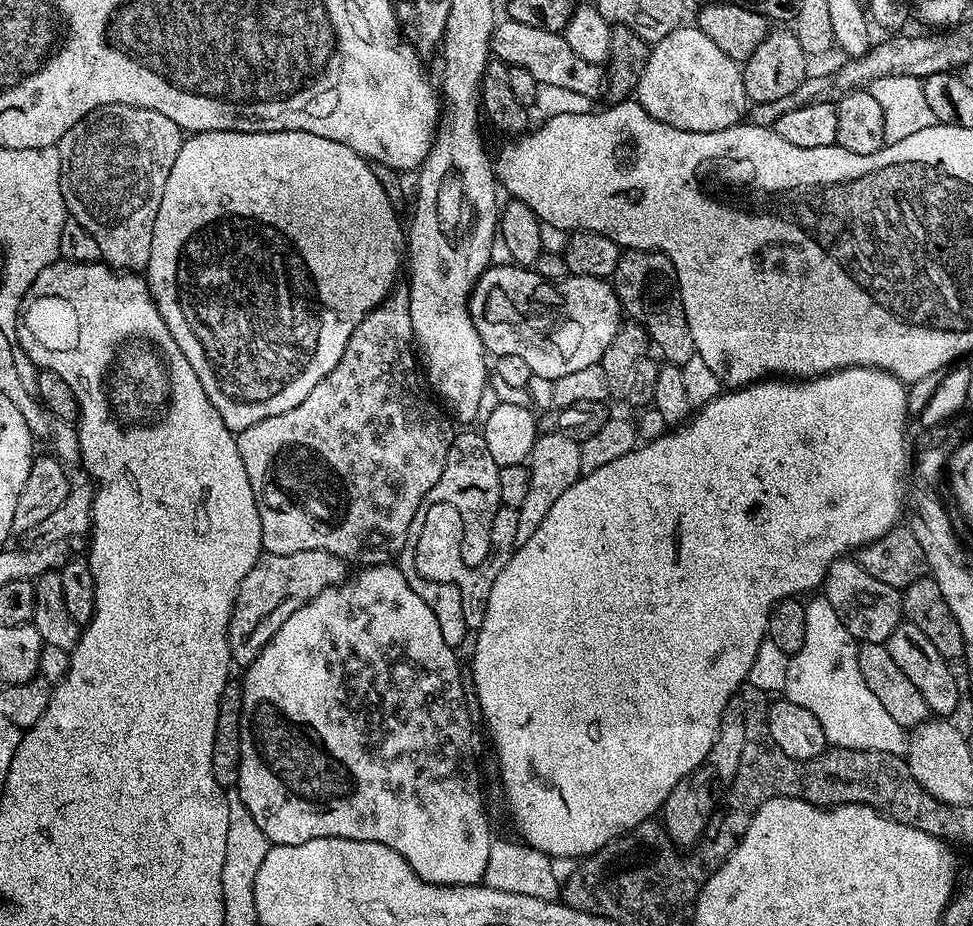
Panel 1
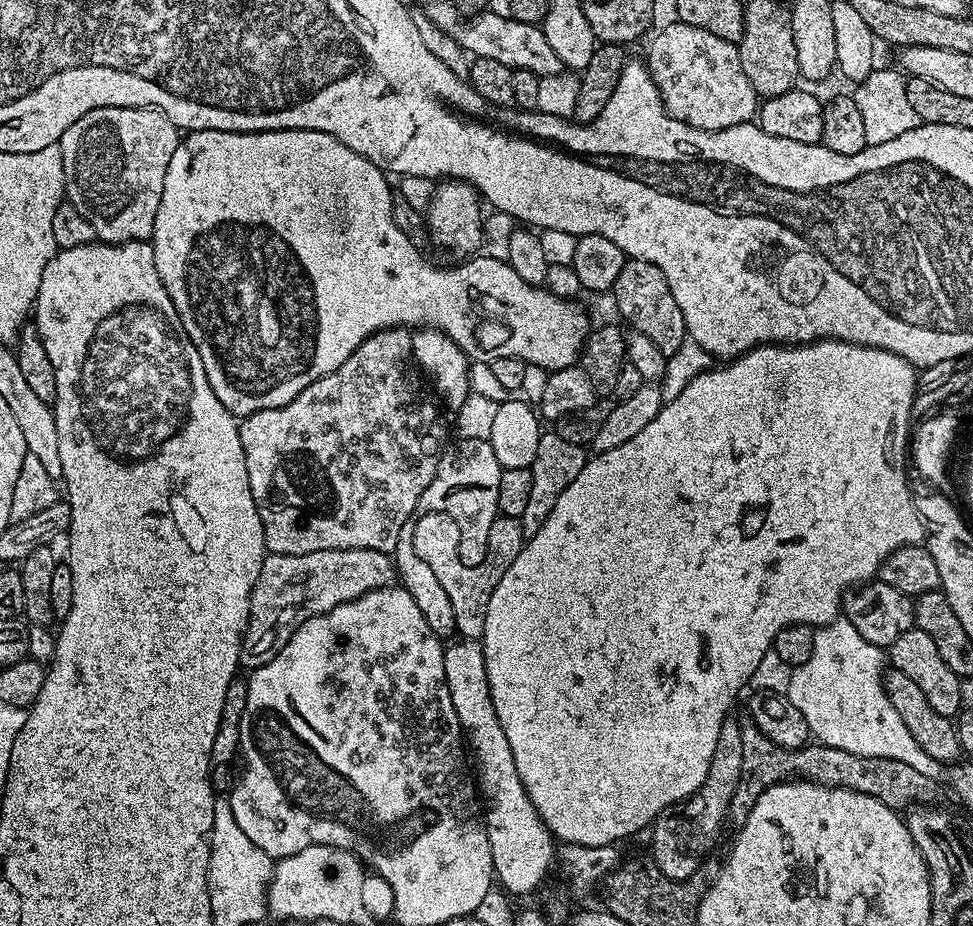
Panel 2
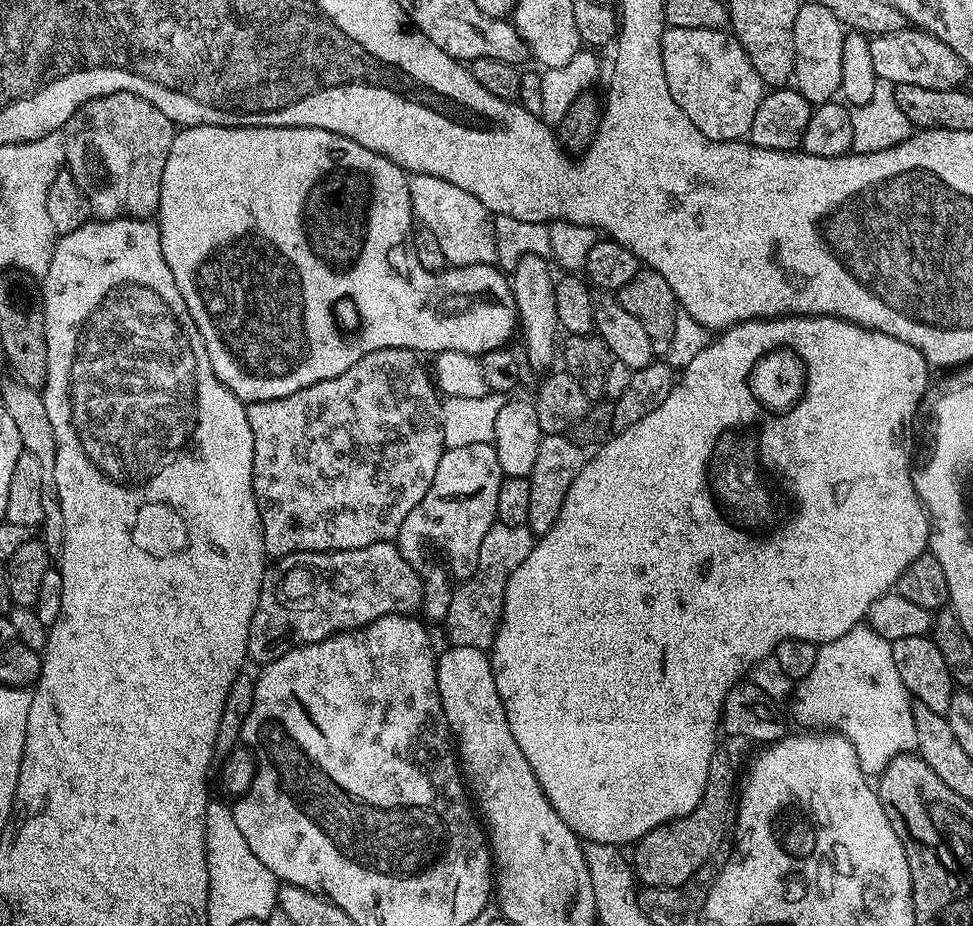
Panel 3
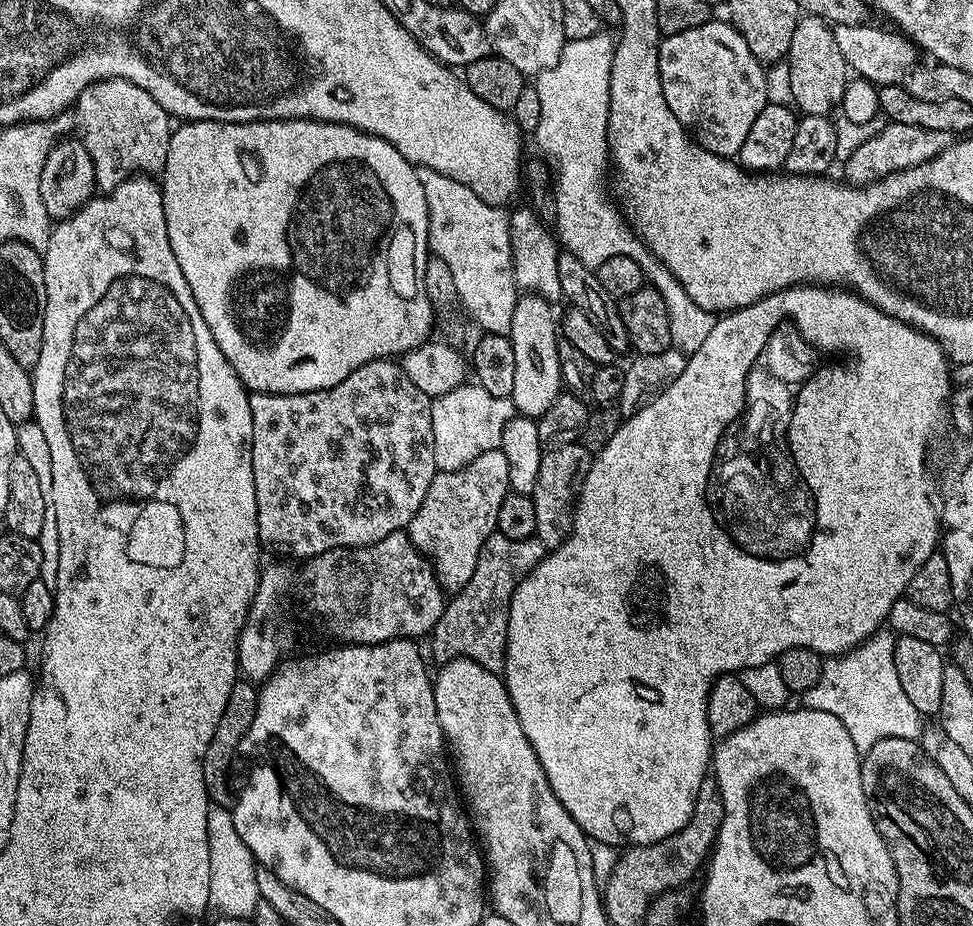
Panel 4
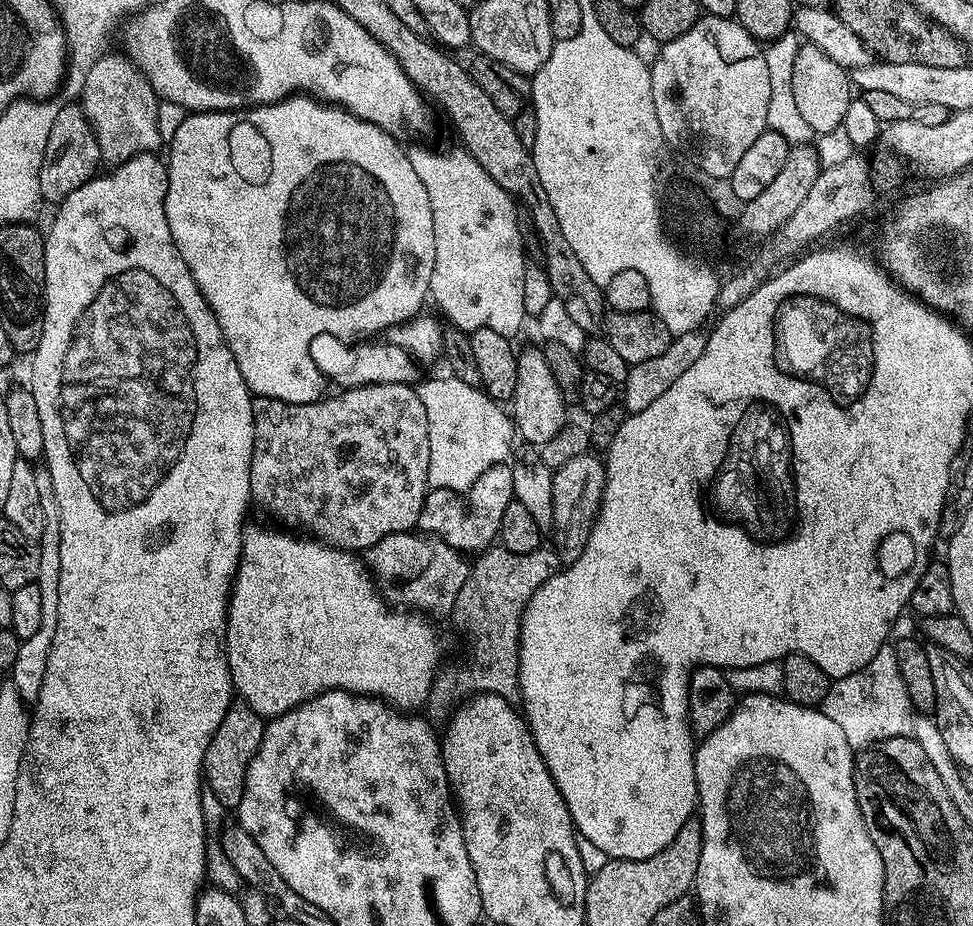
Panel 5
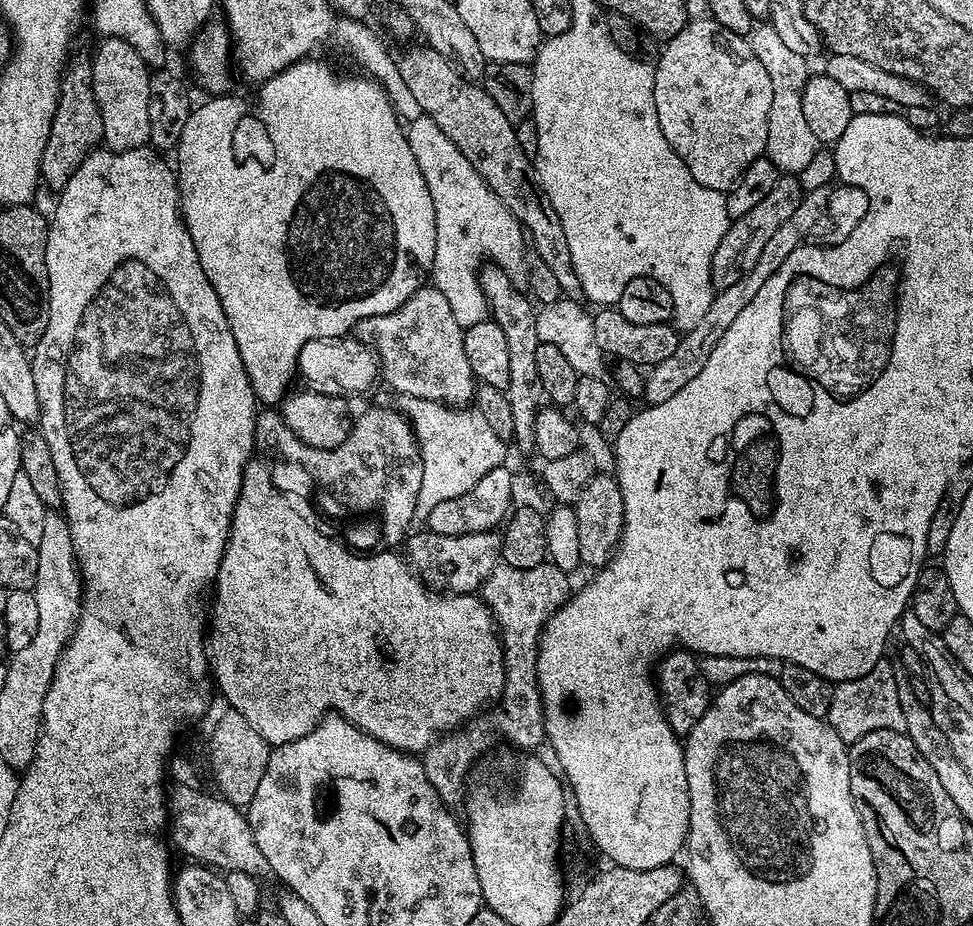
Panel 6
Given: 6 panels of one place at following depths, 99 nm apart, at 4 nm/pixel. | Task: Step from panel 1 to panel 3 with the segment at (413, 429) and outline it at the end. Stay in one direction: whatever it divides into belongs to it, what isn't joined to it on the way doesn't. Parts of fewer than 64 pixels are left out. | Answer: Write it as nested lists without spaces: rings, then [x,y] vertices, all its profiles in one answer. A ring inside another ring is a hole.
[[[387,348],[374,350],[350,370],[338,374],[329,380],[319,380],[309,388],[298,390],[294,394],[286,394],[286,398],[267,400],[247,405],[250,434],[254,434],[254,474],[252,489],[258,502],[258,514],[264,527],[264,550],[269,557],[289,556],[291,552],[330,552],[365,548],[378,542],[395,541],[402,530],[402,522],[406,522],[406,514],[426,498],[426,490],[430,490],[430,482],[434,482],[434,474],[438,471],[438,462],[444,453],[444,435],[442,434],[442,400],[433,377],[420,365],[421,357],[411,348]]]

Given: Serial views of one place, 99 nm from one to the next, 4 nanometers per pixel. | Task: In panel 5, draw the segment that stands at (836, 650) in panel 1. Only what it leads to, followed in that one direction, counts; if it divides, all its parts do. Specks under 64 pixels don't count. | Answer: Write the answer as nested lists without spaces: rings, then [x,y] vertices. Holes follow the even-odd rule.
[[[891,643],[883,644],[878,654],[874,654],[874,658],[870,658],[862,670],[844,676],[841,680],[833,680],[822,711],[838,722],[842,734],[846,734],[846,742],[853,750],[869,748],[874,742],[886,738],[911,736],[916,716],[902,682],[902,674],[898,674],[895,647]]]

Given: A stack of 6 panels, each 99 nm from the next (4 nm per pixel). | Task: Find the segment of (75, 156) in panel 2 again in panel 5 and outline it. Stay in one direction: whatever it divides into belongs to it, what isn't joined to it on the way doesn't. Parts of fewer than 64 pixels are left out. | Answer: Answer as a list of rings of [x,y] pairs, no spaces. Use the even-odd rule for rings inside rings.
[[[105,54],[90,66],[84,90],[78,100],[86,118],[98,138],[100,159],[105,165],[115,166],[143,152],[155,153],[160,144],[161,101],[137,64],[127,55]]]

